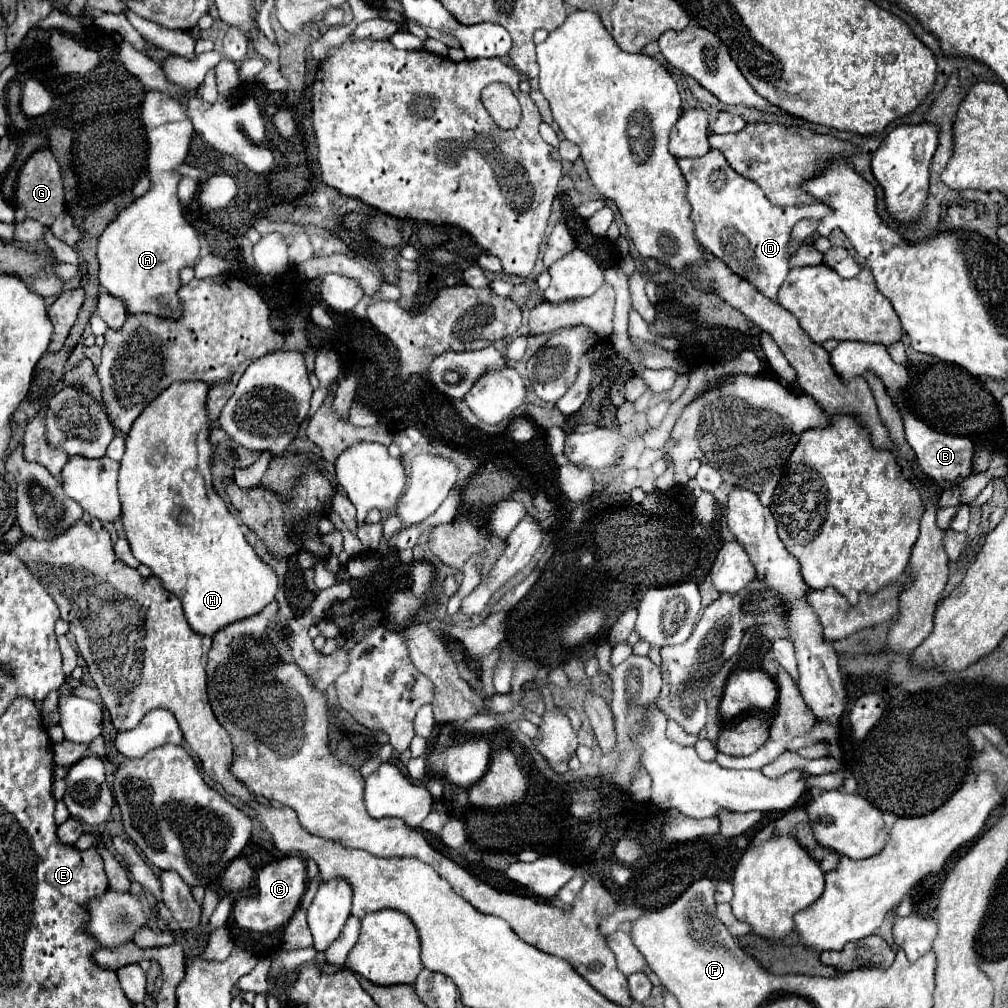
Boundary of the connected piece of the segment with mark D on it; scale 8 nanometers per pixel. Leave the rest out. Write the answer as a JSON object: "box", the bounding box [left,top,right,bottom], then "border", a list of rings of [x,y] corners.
{"box":[679,149,825,303],"border":[[[713,149],[699,159],[679,159],[679,167],[687,181],[687,201],[693,207],[701,247],[721,259],[733,273],[751,281],[759,293],[779,303],[777,291],[791,271],[791,231],[805,217],[825,217],[825,205],[815,201],[801,207],[775,207],[755,181],[733,171],[727,159]]]}

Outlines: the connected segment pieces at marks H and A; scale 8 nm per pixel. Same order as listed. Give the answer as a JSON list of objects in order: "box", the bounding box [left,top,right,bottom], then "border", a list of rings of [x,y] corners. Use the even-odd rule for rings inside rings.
[{"box":[119,381,277,637],"border":[[[175,381],[149,403],[127,435],[127,449],[119,471],[119,493],[123,503],[121,523],[133,555],[161,579],[161,585],[169,593],[179,597],[189,625],[199,635],[211,637],[217,629],[229,625],[229,621],[251,617],[269,605],[277,593],[277,577],[273,569],[255,555],[253,547],[243,537],[239,521],[229,513],[225,501],[213,489],[213,483],[209,483],[213,481],[213,443],[209,441],[211,421],[205,405],[207,393],[209,385],[205,381]],[[177,511],[189,515],[193,521],[175,517]]]},{"box":[97,91,199,317],"border":[[[147,91],[143,107],[141,107],[141,119],[147,131],[147,143],[149,143],[149,179],[153,187],[149,193],[139,197],[133,205],[123,209],[115,221],[109,223],[109,227],[103,231],[97,247],[97,259],[99,259],[99,283],[101,287],[115,299],[123,301],[127,315],[137,313],[153,313],[159,317],[179,317],[183,313],[183,303],[177,297],[177,291],[181,287],[181,269],[193,267],[199,259],[199,239],[197,231],[189,225],[189,221],[183,217],[181,203],[177,197],[177,183],[181,175],[175,171],[181,163],[185,163],[185,157],[189,153],[191,137],[193,137],[193,125],[185,113],[185,105],[181,105],[177,99],[169,97],[167,93],[155,93]]]}]

